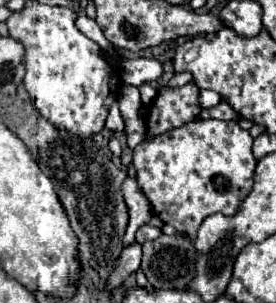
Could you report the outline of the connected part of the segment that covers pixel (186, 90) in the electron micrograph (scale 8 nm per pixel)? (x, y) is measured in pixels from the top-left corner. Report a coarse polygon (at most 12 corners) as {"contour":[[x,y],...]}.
{"contour":[[194,82],[160,88],[146,116],[158,136],[200,112]]}

